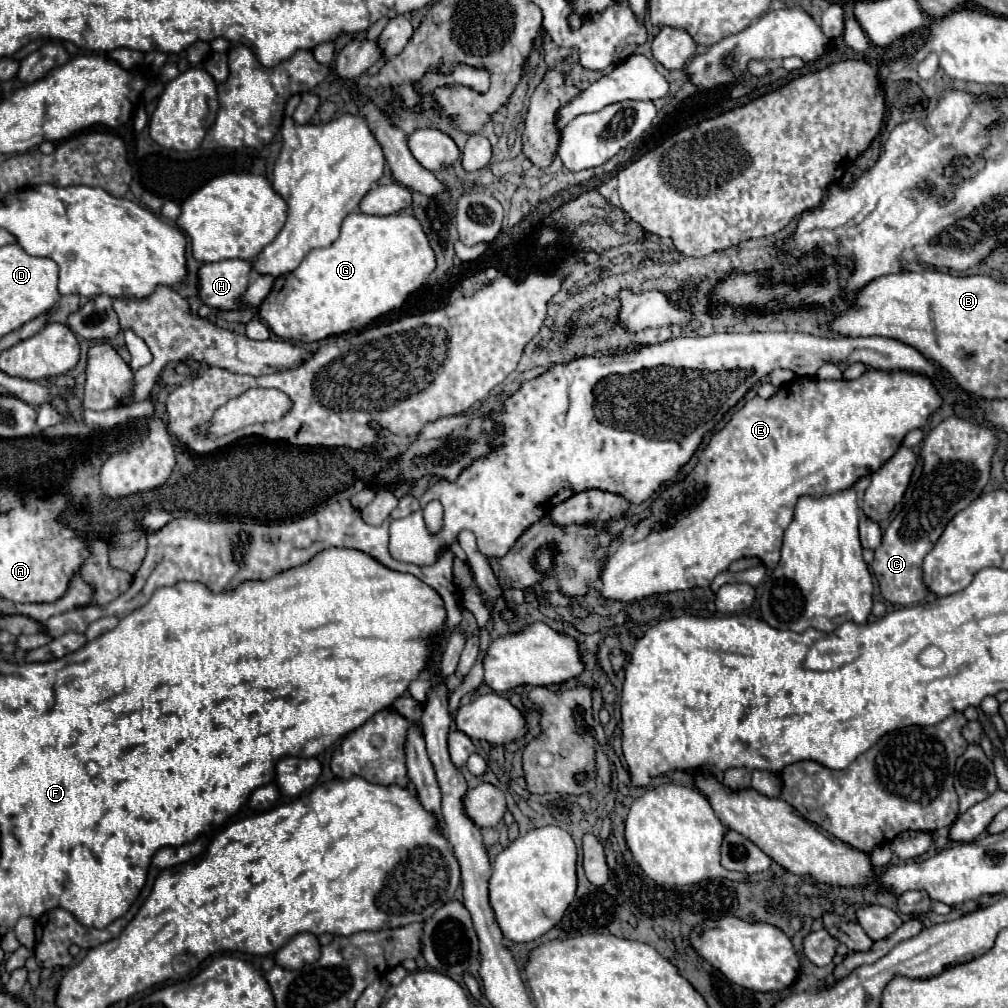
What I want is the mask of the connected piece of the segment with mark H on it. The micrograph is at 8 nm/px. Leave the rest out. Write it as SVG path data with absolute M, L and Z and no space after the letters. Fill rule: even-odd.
M227 259L207 263L199 269L199 295L209 307L233 311L243 307L243 293L247 291L253 271L253 261Z

